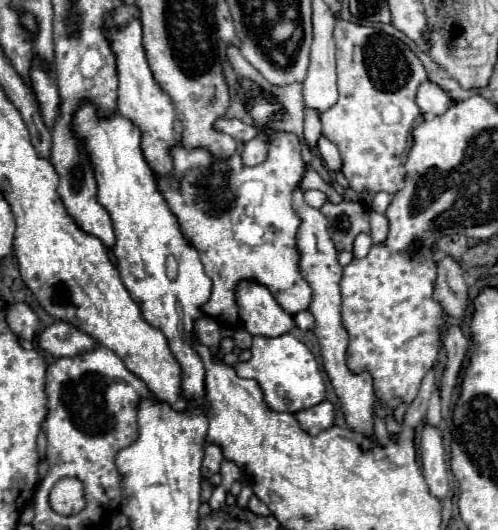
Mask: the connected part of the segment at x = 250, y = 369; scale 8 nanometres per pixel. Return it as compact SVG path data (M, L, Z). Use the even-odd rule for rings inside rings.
M281 335L275 339L267 337L253 337L251 345L253 357L245 363L237 363L235 371L237 375L245 379L255 379L265 393L267 405L273 411L289 411L297 413L301 409L313 407L325 399L325 383L323 375L319 371L319 365L307 345L297 341L293 335Z

